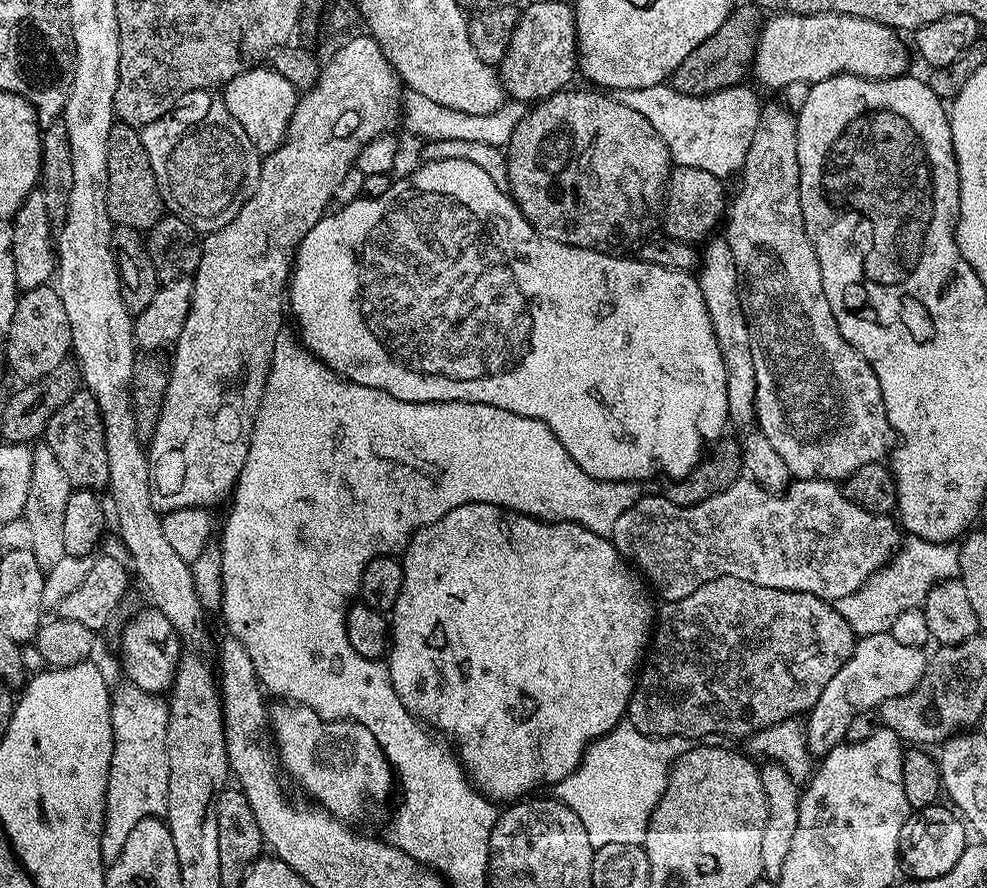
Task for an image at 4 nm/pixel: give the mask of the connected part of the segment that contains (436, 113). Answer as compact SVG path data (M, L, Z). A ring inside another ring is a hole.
M409 91L402 100L402 124L424 140L441 140L444 144L481 144L484 148L503 149L522 122L525 111L525 101L509 99L494 113L468 114L432 102L426 94Z

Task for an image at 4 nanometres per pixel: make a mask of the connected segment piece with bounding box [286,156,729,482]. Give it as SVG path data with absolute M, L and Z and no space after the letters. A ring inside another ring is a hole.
M448 156L445 160L432 160L429 164L424 164L421 168L414 169L409 176L404 176L401 180L399 178L393 179L390 190L386 190L386 194L371 198L361 198L337 207L335 209L337 212L332 210L325 214L316 223L314 230L310 230L310 234L306 234L306 238L302 238L302 242L297 246L290 283L286 289L286 300L290 305L291 315L293 312L296 315L297 322L300 323L298 336L304 347L312 355L319 358L326 367L331 368L337 376L342 376L345 380L349 380L355 384L370 386L374 390L382 390L402 402L433 404L434 402L454 402L455 400L461 400L462 402L498 406L498 410L510 410L510 414L522 414L523 416L540 420L552 431L554 438L558 438L558 442L562 442L562 446L566 446L566 454L570 454L570 458L574 458L574 462L578 462L578 466L582 466L582 470L586 470L586 474L590 474L599 480L648 482L653 479L652 475L648 473L648 468L640 468L640 464L636 464L636 452L632 452L632 424L648 424L648 408L680 408L680 412L688 412L688 408L692 408L692 420L700 420L700 428L704 428L704 432L708 432L708 437L713 442L721 439L723 432L720 431L723 430L724 424L727 425L729 423L726 366L722 362L722 354L718 350L718 342L712 329L710 314L706 310L706 302L702 298L699 279L688 270L654 266L650 262L639 258L627 260L626 257L620 256L624 254L596 252L592 248L575 248L569 244L554 242L550 238L540 236L532 229L526 217L522 215L520 207L516 205L511 195L501 185L500 188L496 185L495 178L482 165L475 164L472 160L463 160L460 156Z

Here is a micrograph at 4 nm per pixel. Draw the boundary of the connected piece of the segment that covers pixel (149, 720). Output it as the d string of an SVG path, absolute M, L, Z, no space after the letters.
M121 683L120 689L112 692L112 729L114 730L114 750L110 758L110 774L106 790L106 810L104 811L104 833L100 839L100 849L105 865L115 862L130 838L130 830L138 822L159 817L168 806L170 786L170 754L166 734L168 733L168 705L159 695L138 690L130 683Z

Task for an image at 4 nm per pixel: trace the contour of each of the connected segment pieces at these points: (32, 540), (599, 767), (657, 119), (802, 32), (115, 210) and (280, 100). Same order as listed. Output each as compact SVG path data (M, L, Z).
M43 442L32 448L32 465L30 466L30 494L26 494L23 523L28 523L27 547L32 549L34 558L38 558L38 566L45 570L52 568L64 557L62 546L62 525L66 519L66 502L70 502L70 494L74 491L70 478L66 478L66 470L54 458L54 450Z
M621 722L588 745L580 767L554 786L555 799L578 814L593 849L607 844L643 845L652 812L668 785L669 771L689 747L683 736L644 736L633 724Z
M671 83L649 88L617 88L614 99L630 106L654 127L666 142L668 152L677 167L707 170L720 179L743 169L746 155L757 132L762 103L745 86L724 88L707 96L679 93Z
M792 12L772 14L759 31L754 76L768 88L788 88L791 84L811 86L842 75L895 80L909 71L908 56L899 38L897 29L861 16L840 16L836 12L809 16L795 16Z
M113 123L106 158L108 181L106 182L106 210L113 225L147 230L155 226L165 215L164 200L160 197L160 187L154 178L150 158L140 141L140 133L128 124Z
M257 66L238 74L229 84L223 85L222 95L226 102L226 110L238 118L238 126L246 130L246 138L254 142L254 146L262 154L278 150L278 146L286 138L290 120L296 109L298 93L296 88L276 72L275 67Z

